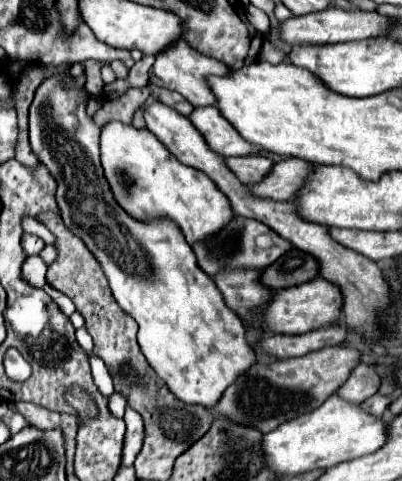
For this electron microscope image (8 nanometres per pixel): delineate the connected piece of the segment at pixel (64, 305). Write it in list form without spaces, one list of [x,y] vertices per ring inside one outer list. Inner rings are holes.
[[[45,285],[43,287],[43,291],[59,305],[59,309],[65,313],[65,315],[71,315],[73,311],[75,311],[75,305],[73,305],[73,301],[69,299],[69,297],[65,297],[63,293],[59,293],[57,289],[53,289],[53,287],[49,287],[49,285]]]

